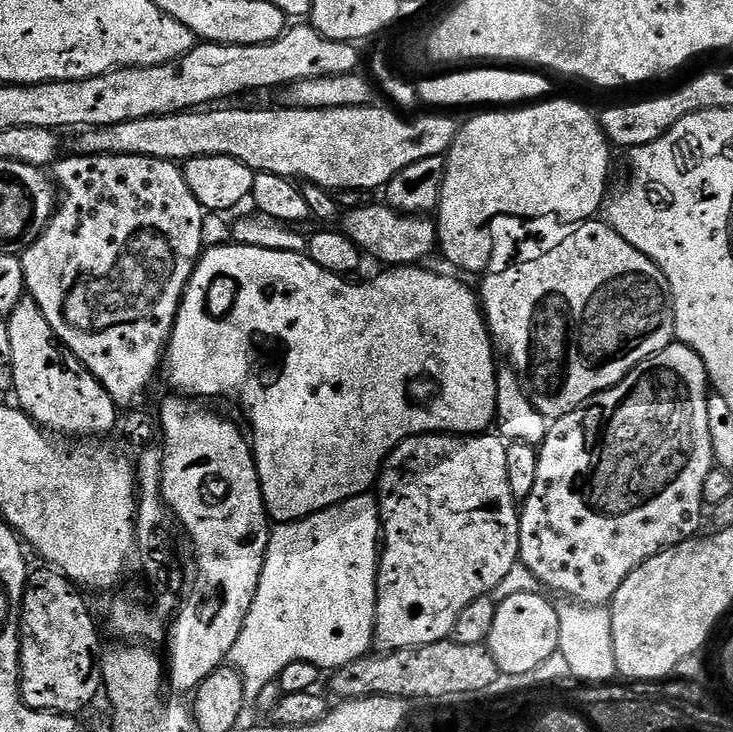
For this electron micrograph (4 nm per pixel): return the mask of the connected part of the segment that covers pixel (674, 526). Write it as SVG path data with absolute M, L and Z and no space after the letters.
M673 342L658 354L643 360L618 386L591 396L581 408L575 408L570 414L557 416L551 421L548 433L538 451L538 475L530 494L522 501L520 514L520 559L519 563L530 574L534 574L537 585L549 588L549 593L557 592L569 601L577 604L587 604L589 608L599 608L611 605L614 594L618 594L618 586L626 582L626 578L639 564L654 558L662 550L684 540L693 539L701 531L700 519L704 516L704 487L706 474L710 474L716 463L710 438L710 422L706 422L706 406L710 395L708 371L702 358L690 346Z

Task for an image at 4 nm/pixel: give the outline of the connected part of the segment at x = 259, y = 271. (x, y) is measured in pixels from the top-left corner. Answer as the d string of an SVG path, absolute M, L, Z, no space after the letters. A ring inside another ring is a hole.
M227 242L228 244L220 244L217 248L209 247L207 251L201 255L200 261L196 263L195 270L192 271L192 277L188 283L188 289L184 291L184 297L180 303L180 309L176 315L176 321L172 327L172 337L168 340L168 350L166 353L166 372L168 368L168 384L172 387L171 391L176 394L185 394L190 398L196 396L237 396L240 404L244 407L244 412L248 415L248 420L252 423L252 432L250 431L250 443L252 453L256 455L256 469L258 470L258 478L262 486L262 494L264 495L264 504L267 506L271 519L281 524L288 524L292 520L301 520L315 512L326 510L335 504L346 502L355 496L365 495L369 491L368 488L377 483L381 467L389 454L399 446L402 441L407 440L410 436L422 436L425 434L484 434L493 427L496 419L496 370L498 360L492 357L492 348L494 349L494 341L492 333L488 331L488 323L484 321L484 309L480 306L477 293L472 292L463 284L462 281L456 281L452 276L443 276L440 272L431 272L430 269L424 268L428 266L392 266L381 276L376 276L373 280L365 279L359 284L352 284L343 276L336 276L333 272L322 270L322 266L318 266L307 254L302 252L283 252L282 250L262 250L258 246L242 246L235 242Z

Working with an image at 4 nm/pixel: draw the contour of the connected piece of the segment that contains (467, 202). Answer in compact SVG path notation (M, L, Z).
M545 99L543 102L532 102L527 106L516 106L511 110L484 110L481 116L476 116L468 125L461 127L456 134L456 141L446 153L444 162L444 181L442 182L442 194L440 195L440 206L434 213L436 222L436 238L438 241L439 255L444 255L456 268L461 268L464 272L483 273L486 268L486 229L487 219L495 212L514 212L514 213L548 213L561 212L570 217L581 217L585 221L595 217L596 212L601 211L605 203L606 195L604 191L608 188L608 171L612 168L613 145L609 144L600 121L595 115L591 116L580 104L575 104L572 100L552 100Z

